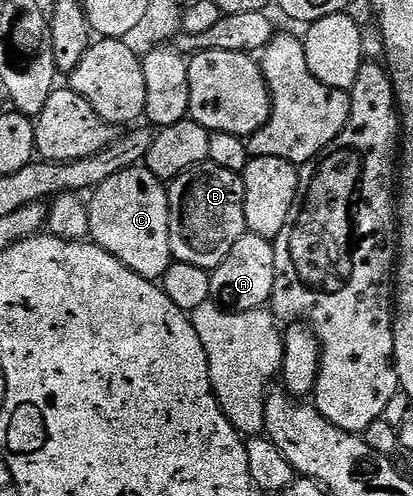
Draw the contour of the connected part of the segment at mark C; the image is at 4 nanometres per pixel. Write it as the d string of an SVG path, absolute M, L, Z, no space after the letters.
M138 165L115 173L115 177L107 177L107 181L96 187L92 195L93 200L90 198L87 203L92 242L123 261L123 265L127 265L144 279L160 281L167 273L169 264L174 262L169 240L169 192L166 184L152 175L148 167Z

